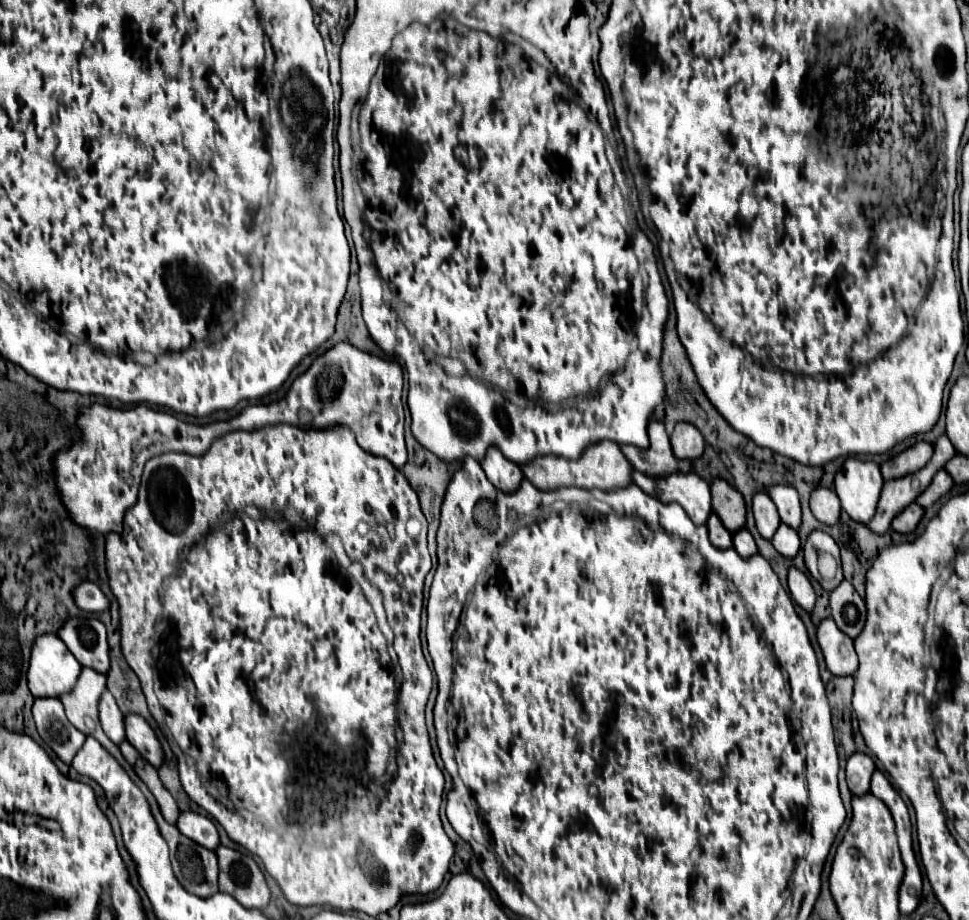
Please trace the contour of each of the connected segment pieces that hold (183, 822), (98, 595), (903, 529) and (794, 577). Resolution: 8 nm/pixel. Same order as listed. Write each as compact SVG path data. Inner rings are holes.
M182 813L176 825L186 837L190 837L192 841L196 841L198 845L206 847L206 849L216 849L220 845L220 837L218 837L218 829L216 825L198 813Z
M90 581L76 587L74 599L76 599L78 607L88 613L106 611L110 607L110 599L104 595L104 591L96 583L90 583Z
M910 503L900 515L894 517L892 529L898 533L912 533L918 527L922 515L924 515L924 507L918 507L918 503Z
M790 567L788 571L788 589L794 597L794 601L806 609L808 613L814 609L814 603L816 603L816 591L810 583L810 577L806 573L802 573L800 569L796 567Z

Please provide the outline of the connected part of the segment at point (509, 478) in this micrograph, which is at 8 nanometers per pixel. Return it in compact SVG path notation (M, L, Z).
M490 447L490 451L486 453L482 469L486 471L490 483L494 483L496 489L506 493L514 493L524 479L522 469L516 463L510 463L496 447Z

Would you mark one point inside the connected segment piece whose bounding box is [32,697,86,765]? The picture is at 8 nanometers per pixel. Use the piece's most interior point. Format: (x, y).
(64, 739)

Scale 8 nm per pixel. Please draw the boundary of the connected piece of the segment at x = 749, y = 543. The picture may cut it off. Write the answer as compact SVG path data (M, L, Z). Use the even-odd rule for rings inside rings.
M742 529L734 535L734 549L744 557L744 559L750 559L752 555L758 553L758 545L752 537L752 533L748 529Z

